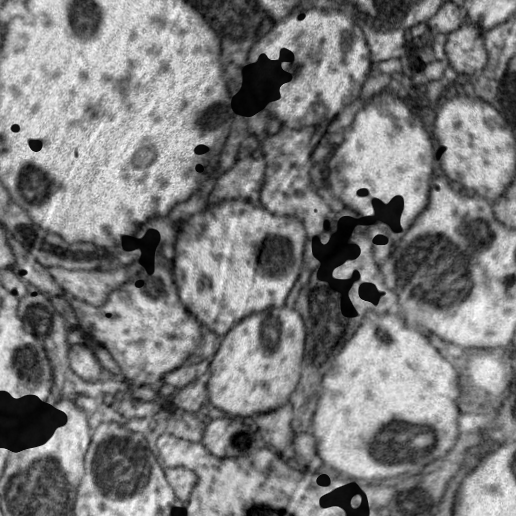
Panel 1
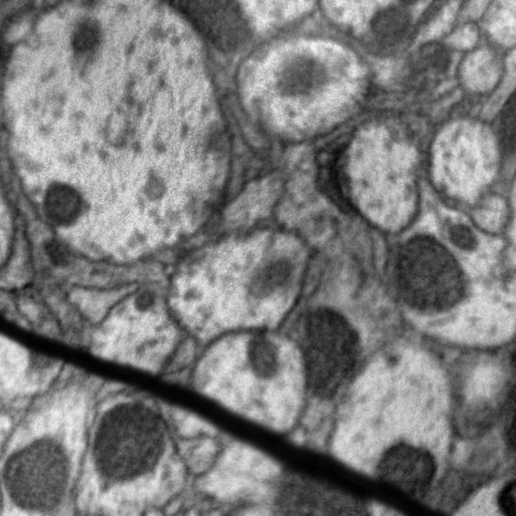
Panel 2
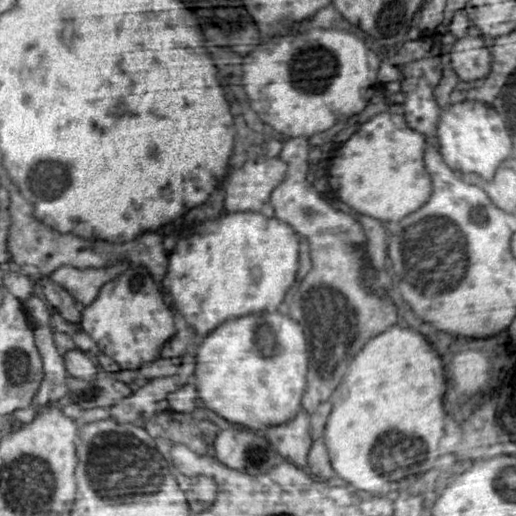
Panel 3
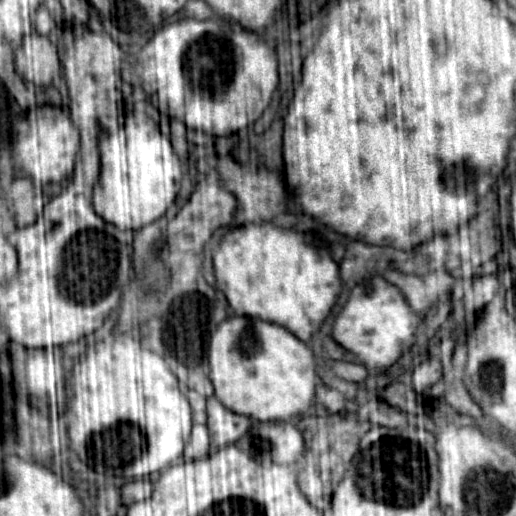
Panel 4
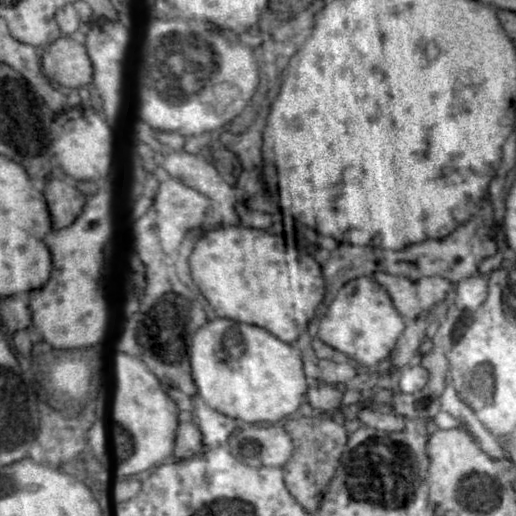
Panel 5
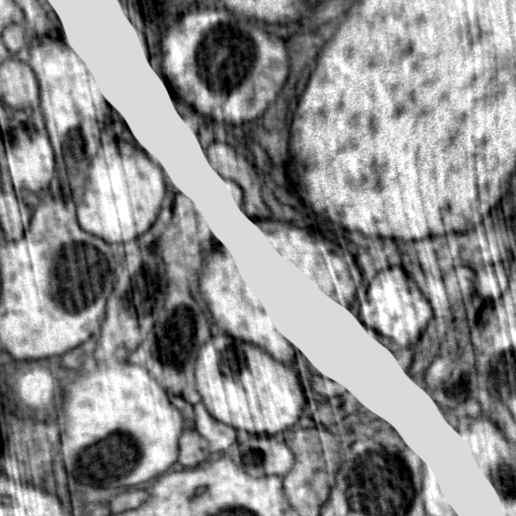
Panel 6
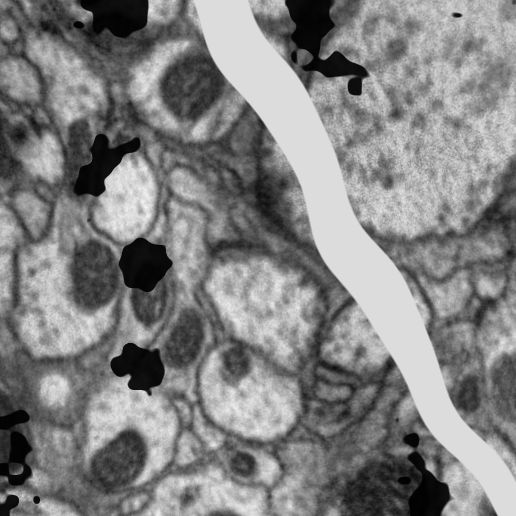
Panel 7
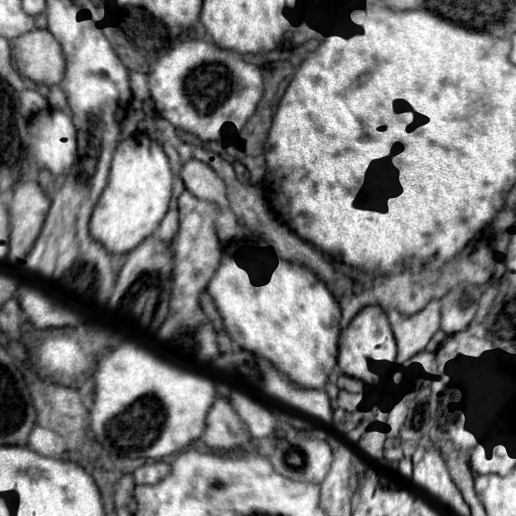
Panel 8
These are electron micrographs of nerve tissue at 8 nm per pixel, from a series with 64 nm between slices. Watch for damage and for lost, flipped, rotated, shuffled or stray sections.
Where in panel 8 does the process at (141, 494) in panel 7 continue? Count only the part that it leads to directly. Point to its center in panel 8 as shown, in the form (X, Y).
(154, 474)

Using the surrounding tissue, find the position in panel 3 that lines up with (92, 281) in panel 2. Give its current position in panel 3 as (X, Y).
(79, 258)

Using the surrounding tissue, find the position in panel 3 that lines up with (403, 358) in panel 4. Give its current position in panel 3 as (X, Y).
(103, 353)

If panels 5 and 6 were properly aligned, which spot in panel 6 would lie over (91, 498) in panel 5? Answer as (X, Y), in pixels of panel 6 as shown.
(61, 510)

